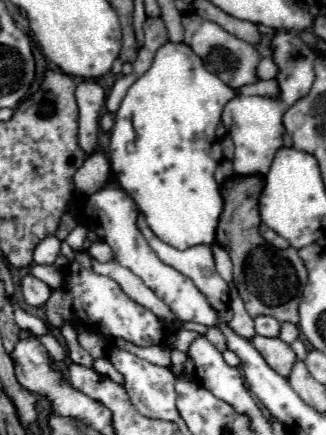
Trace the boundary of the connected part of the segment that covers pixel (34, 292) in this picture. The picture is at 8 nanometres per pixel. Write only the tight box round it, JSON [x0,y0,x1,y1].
[22,274,52,306]

